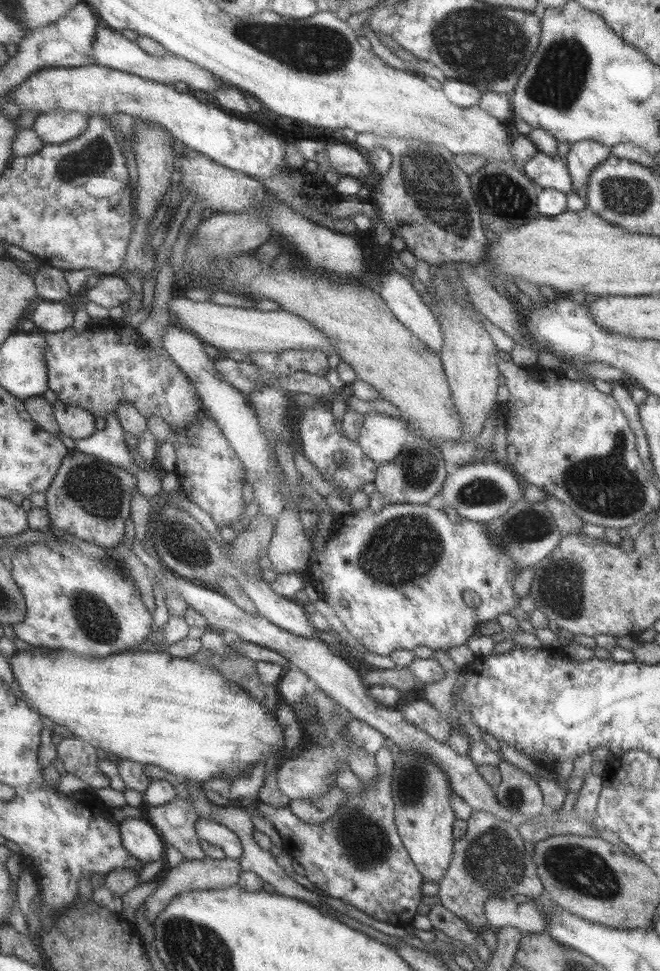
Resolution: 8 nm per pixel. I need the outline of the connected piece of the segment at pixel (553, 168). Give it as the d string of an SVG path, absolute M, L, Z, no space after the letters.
M536 151L530 159L519 165L526 177L542 189L550 188L568 194L570 176L564 159L559 156L547 156Z

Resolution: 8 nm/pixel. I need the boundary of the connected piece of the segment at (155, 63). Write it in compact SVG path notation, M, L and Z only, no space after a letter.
M102 22L96 24L93 40L90 44L90 60L93 65L105 66L113 70L134 74L135 76L152 80L166 85L171 85L175 81L184 82L186 86L201 92L209 92L212 94L222 86L229 85L220 78L213 76L207 70L203 70L200 66L185 60L179 56L175 56L170 52L166 52L161 58L155 58L145 54L137 43L124 37L120 31L114 31L112 28L105 26Z

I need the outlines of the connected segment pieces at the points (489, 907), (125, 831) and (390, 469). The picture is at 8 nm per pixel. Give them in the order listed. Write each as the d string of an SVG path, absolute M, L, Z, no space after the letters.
M488 896L483 903L485 924L494 930L511 925L521 932L546 932L546 916L532 899L515 903L512 898Z
M125 817L119 824L121 846L141 864L161 859L165 844L152 824L145 819Z
M408 433L405 444L399 454L387 464L376 467L376 475L372 482L384 499L384 504L430 504L441 490L446 477L440 448L421 436Z

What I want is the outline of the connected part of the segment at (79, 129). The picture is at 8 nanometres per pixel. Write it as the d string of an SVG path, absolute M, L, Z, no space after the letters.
M53 110L40 113L32 128L44 144L61 144L79 136L84 131L88 118L79 112Z

